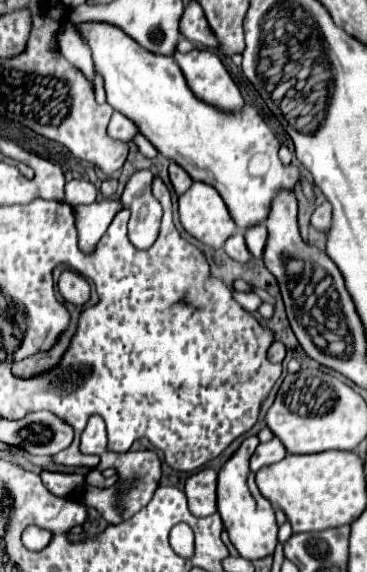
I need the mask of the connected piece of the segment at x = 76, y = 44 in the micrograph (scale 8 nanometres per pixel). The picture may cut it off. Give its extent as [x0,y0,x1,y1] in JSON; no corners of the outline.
[58,27,94,86]

